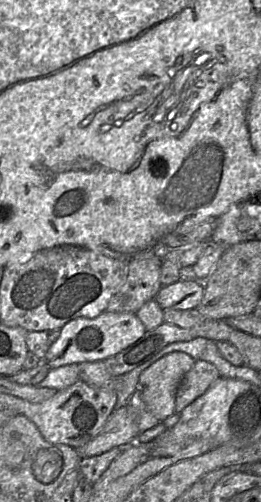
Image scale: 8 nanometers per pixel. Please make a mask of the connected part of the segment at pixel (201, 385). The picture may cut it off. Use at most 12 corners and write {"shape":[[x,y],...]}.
{"shape":[[196,360],[177,388],[179,414],[219,377],[213,364]]}

